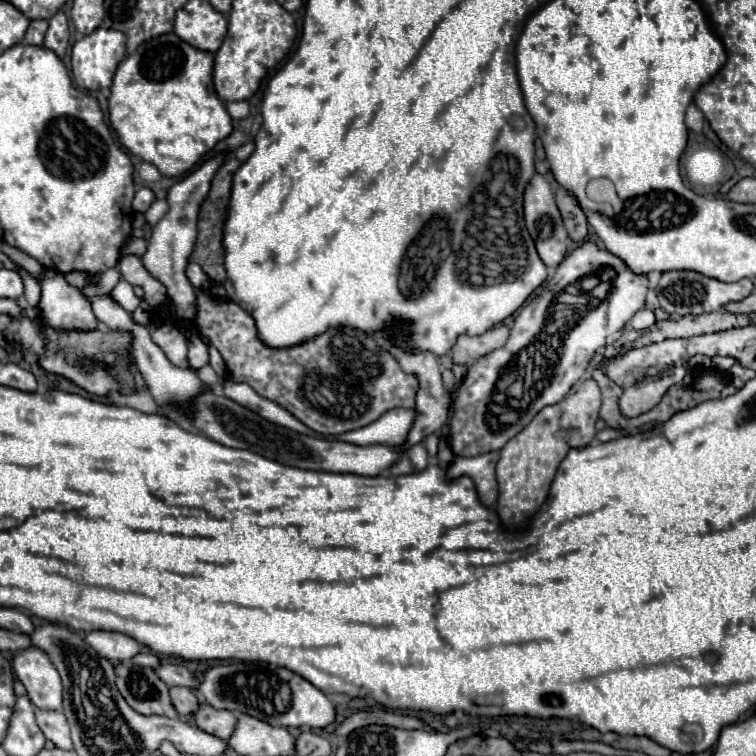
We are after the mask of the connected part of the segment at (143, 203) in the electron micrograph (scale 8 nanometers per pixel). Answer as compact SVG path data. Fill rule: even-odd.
M140 187L140 189L136 191L136 195L134 195L132 207L134 207L134 211L144 213L144 211L148 211L148 207L152 205L152 201L154 201L154 199L156 199L156 197L154 197L152 189L148 189L148 187Z

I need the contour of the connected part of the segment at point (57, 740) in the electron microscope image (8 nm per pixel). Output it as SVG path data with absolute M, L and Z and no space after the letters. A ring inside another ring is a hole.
M36 709L36 723L42 729L44 737L50 739L56 747L60 747L60 749L72 749L68 721L66 721L62 711Z

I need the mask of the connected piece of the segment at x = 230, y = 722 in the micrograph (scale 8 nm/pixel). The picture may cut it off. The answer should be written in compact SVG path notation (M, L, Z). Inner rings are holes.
M202 701L198 713L194 715L196 719L196 725L200 729L204 729L206 733L210 735L216 735L220 739L230 739L230 735L234 733L236 729L236 723L238 723L238 715L234 715L232 711L218 711L218 709L212 709L208 703Z

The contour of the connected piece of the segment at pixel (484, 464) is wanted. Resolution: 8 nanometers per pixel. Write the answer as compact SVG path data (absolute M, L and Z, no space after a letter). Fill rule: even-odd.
M490 451L484 455L476 455L476 457L456 457L458 461L454 461L446 473L448 479L460 477L460 475L468 475L474 479L480 501L486 507L496 505L498 499L498 483L496 483L496 475L494 475L494 467L498 463L500 453L498 451Z

